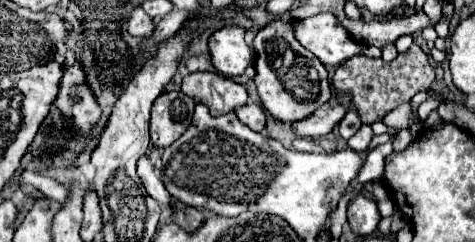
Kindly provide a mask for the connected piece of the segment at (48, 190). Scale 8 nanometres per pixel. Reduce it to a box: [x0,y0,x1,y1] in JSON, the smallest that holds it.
[20,168,68,202]

